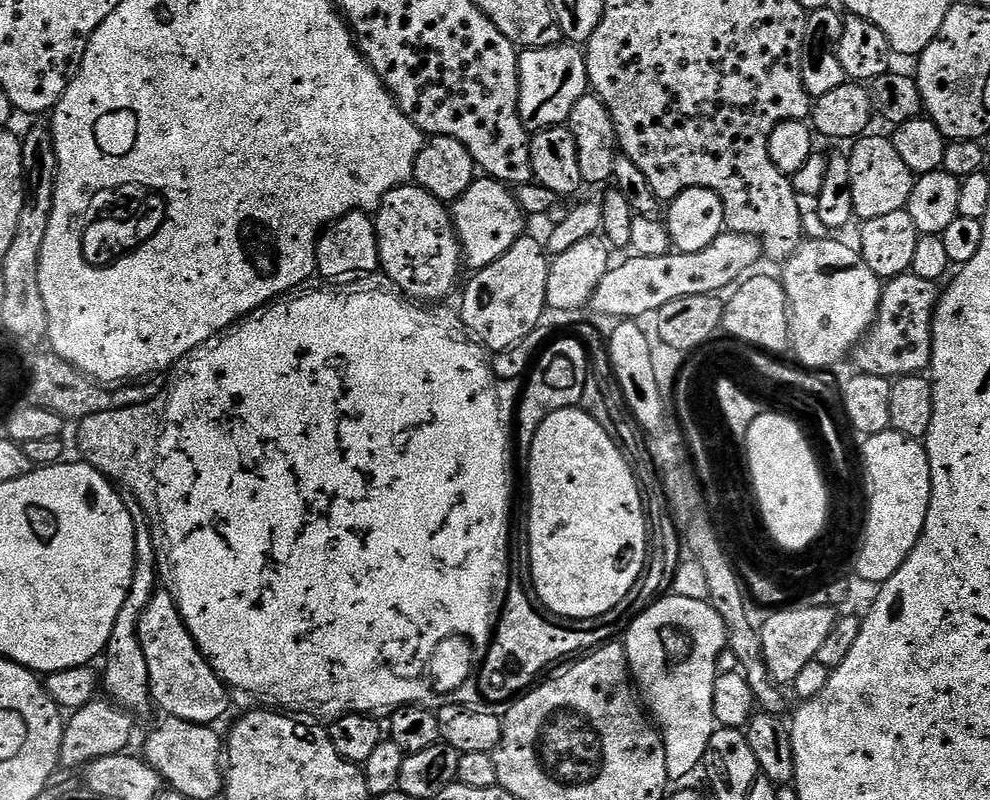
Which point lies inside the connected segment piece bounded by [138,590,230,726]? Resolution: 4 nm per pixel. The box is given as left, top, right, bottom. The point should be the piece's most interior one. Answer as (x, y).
(183, 684)

